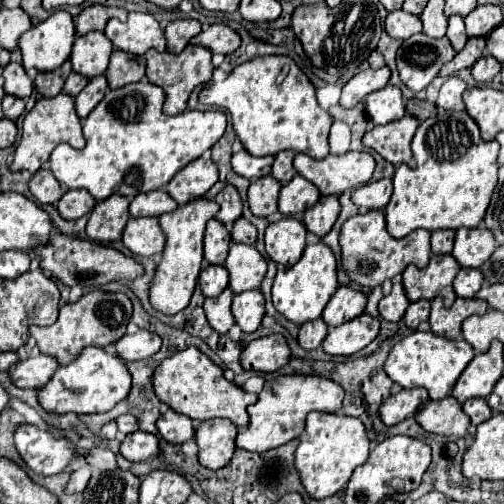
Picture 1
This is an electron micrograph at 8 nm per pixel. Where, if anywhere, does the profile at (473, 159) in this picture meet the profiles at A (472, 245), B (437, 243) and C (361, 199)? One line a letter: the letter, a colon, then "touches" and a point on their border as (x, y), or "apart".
A: touches (468, 227)
B: touches (444, 228)
C: touches (391, 194)

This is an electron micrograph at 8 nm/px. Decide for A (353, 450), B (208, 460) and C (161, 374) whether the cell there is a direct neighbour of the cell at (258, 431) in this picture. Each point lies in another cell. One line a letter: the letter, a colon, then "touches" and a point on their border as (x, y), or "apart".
A: touches (311, 412)
B: touches (234, 438)
C: touches (248, 413)

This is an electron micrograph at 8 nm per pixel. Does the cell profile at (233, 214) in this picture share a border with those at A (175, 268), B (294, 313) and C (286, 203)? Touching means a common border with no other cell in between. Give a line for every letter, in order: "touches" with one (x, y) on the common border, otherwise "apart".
A: touches (217, 207)
B: apart
C: apart

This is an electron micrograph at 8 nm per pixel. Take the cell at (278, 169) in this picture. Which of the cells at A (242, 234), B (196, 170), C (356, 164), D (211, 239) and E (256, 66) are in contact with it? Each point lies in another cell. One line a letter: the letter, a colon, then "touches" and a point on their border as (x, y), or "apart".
A: apart
B: apart
C: touches (293, 164)
D: apart
E: touches (285, 150)

